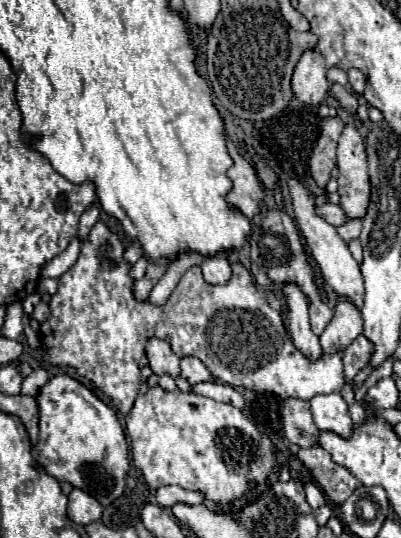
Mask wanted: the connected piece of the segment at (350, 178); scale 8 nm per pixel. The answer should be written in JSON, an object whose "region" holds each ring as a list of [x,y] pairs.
{"region":[[[352,124],[344,126],[338,140],[338,170],[338,194],[346,218],[364,218],[370,200],[368,160],[364,156],[364,142]]]}

